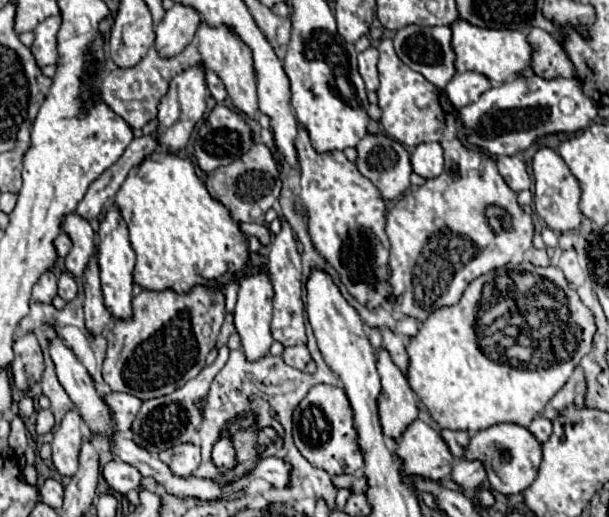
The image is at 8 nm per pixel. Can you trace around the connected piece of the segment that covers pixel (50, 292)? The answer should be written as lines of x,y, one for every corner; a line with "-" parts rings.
45,271
39,281
33,285
33,301
37,303
51,303
57,295
57,279
51,271

